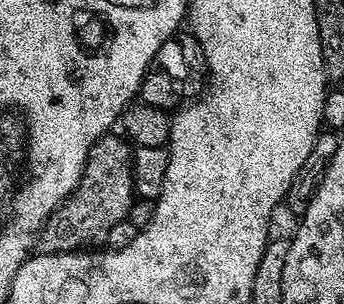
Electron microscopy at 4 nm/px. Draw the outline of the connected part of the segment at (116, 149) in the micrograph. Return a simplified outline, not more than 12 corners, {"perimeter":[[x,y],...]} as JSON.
{"perimeter":[[129,141],[94,142],[78,186],[40,231],[41,253],[107,241],[134,199]]}

